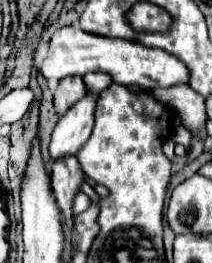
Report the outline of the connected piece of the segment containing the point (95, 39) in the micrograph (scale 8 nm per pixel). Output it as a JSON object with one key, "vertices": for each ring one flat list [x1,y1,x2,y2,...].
{"vertices":[[68,25,52,35,46,59,40,63,40,71,50,81,60,81,62,77,82,77,90,71,106,73,114,83,138,85,142,89,172,87,178,83,188,83,188,69,184,63,162,49,146,47,132,39,104,37,96,33,86,33,80,27]]}

